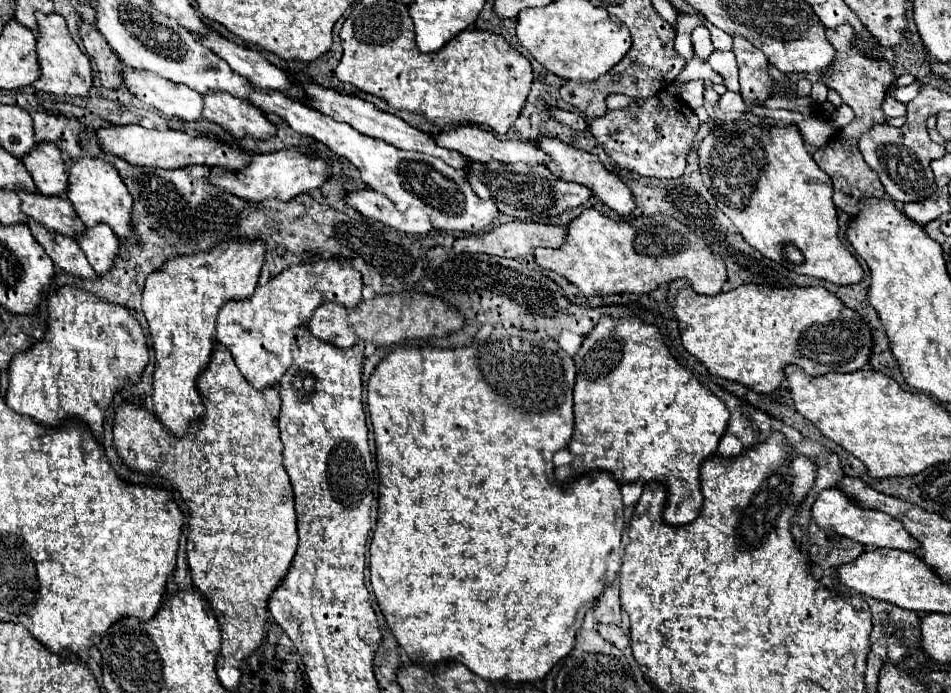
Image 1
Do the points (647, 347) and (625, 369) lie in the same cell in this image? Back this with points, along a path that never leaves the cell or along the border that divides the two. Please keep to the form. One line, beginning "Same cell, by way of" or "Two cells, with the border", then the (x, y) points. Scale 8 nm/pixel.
Same cell, by way of (633, 358)

